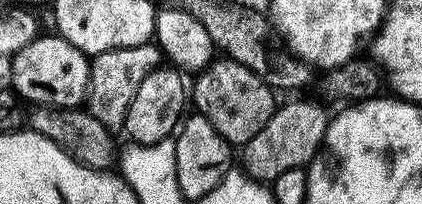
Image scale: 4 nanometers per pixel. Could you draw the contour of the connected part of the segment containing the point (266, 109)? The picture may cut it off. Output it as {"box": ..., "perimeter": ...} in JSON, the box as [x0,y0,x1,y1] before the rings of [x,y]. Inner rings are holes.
{"box":[194,56,276,147],"perimeter":[[[223,56],[212,61],[196,78],[199,79],[195,82],[194,109],[201,116],[205,116],[205,120],[209,120],[209,124],[213,124],[213,128],[217,128],[219,135],[230,142],[232,147],[246,146],[275,115],[276,91],[260,75],[242,66],[234,58]]]}

